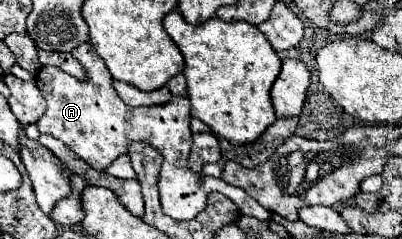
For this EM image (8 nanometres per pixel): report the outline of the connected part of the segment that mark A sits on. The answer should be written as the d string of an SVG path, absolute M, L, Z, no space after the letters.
M81 43L71 53L87 69L89 81L77 81L75 77L55 67L41 67L41 71L35 77L35 83L39 83L39 89L47 101L47 111L39 119L41 133L53 135L55 139L63 141L77 157L81 157L89 167L97 171L103 171L119 155L127 153L127 145L131 141L151 143L163 155L163 167L159 175L159 199L163 211L177 221L193 219L199 211L203 211L205 199L211 191L221 191L223 195L227 195L245 215L257 219L271 217L271 213L267 213L267 209L261 207L243 189L233 187L223 179L213 179L203 173L193 173L187 167L189 147L191 147L191 129L189 129L191 113L189 113L189 99L185 95L177 95L175 99L163 105L129 107L115 93L111 85L113 77L109 69L103 65L103 59L97 57L91 43Z

